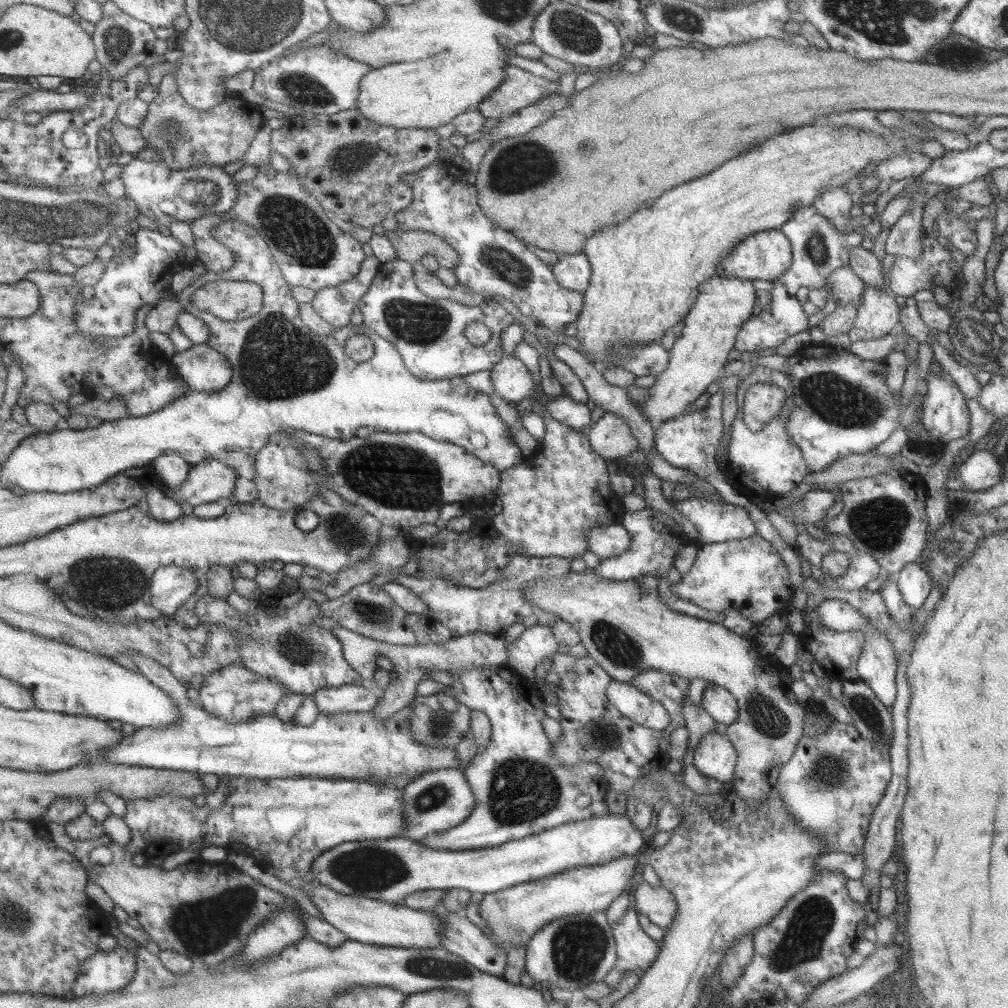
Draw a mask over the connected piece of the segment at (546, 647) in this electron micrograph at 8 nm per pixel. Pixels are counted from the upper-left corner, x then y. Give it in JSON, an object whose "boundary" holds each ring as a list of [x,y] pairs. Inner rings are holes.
{"boundary":[[[527,626],[519,638],[509,643],[510,664],[518,674],[533,680],[538,666],[558,653],[560,643],[551,626]]]}

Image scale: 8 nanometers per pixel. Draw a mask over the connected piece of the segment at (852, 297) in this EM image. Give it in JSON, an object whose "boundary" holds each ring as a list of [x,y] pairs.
{"boundary":[[[850,265],[834,269],[828,274],[825,280],[825,287],[822,289],[825,294],[832,296],[836,307],[860,304],[858,296],[862,295],[865,290],[865,282],[854,273]]]}

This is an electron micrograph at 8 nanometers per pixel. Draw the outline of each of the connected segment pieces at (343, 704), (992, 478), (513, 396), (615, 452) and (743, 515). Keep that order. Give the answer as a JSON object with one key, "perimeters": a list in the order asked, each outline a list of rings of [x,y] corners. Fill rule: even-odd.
{"perimeters":[[[[367,684],[322,688],[316,694],[319,713],[370,712],[380,704],[381,692]]],[[[978,449],[960,465],[955,465],[956,476],[964,484],[963,492],[981,491],[994,486],[1002,479],[1002,464],[993,451]]],[[[506,357],[493,371],[498,394],[512,404],[522,402],[535,392],[536,378],[532,370],[519,357]]],[[[614,412],[605,414],[593,424],[589,434],[592,448],[608,460],[616,460],[629,455],[638,448],[630,428]]],[[[691,496],[676,501],[674,507],[696,526],[702,544],[742,540],[757,533],[744,506]]]]}

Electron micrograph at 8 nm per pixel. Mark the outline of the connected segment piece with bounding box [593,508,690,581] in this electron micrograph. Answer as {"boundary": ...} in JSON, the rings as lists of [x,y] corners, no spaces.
{"boundary":[[[654,508],[636,512],[625,511],[620,522],[630,532],[632,542],[622,554],[601,559],[598,567],[593,570],[594,573],[599,574],[600,579],[628,581],[646,574],[666,578],[670,569],[674,567],[676,556],[680,554],[680,550],[690,544],[682,527],[676,524],[666,512],[660,512]]]}

